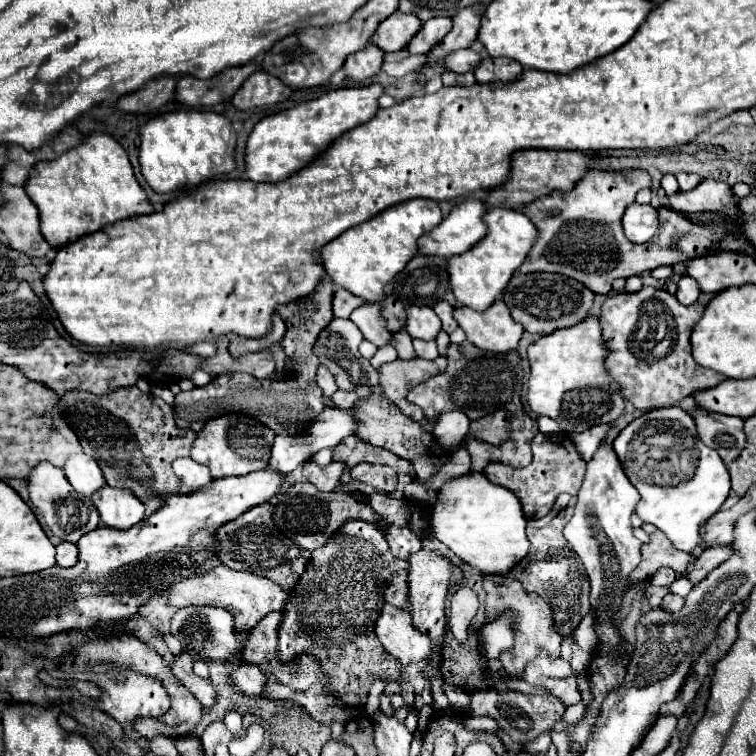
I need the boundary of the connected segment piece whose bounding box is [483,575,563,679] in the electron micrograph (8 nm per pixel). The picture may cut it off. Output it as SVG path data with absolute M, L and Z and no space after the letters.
M485 575L483 577L483 589L487 591L487 599L485 599L485 623L493 621L497 615L503 615L503 611L513 611L515 613L515 643L511 649L505 649L501 653L501 663L503 669L511 675L511 677L521 677L521 671L525 669L525 665L537 657L539 649L547 649L553 657L559 657L559 647L563 637L555 631L555 619L553 619L553 611L551 607L537 595L537 593L527 593L523 589L523 585L519 581L513 579L505 579L501 575Z

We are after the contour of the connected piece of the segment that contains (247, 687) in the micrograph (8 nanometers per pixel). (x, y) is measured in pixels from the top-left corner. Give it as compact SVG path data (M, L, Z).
M237 663L237 669L233 669L231 679L239 687L239 691L249 697L259 697L261 685L265 685L265 673L259 667L249 667L241 663Z

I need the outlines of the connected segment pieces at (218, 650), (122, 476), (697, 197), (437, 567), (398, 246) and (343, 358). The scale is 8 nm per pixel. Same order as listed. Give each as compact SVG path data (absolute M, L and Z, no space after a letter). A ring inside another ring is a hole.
M183 607L171 619L171 635L175 635L191 655L207 655L209 659L233 657L237 653L237 635L233 615L217 607Z
M135 385L133 387L119 387L109 395L93 395L87 391L69 391L57 403L59 411L67 425L77 433L79 443L85 453L97 459L105 483L111 487L129 487L141 501L149 497L165 497L169 493L179 493L181 481L173 475L171 463L177 457L189 457L189 449L193 447L193 439L197 437L191 429L179 429L175 425L173 407L167 405L163 399L155 397L153 393L141 393Z
M703 179L695 189L677 191L675 195L671 195L669 205L675 211L681 211L685 215L697 213L697 211L733 213L737 211L737 197L733 195L727 183L721 183L715 179Z
M417 551L409 557L409 613L413 617L413 627L425 633L433 647L429 651L431 665L439 667L443 659L443 645L445 645L445 633L447 633L447 619L445 619L445 597L449 589L449 577L451 577L451 561L439 551Z
M411 199L393 205L323 245L321 263L325 273L349 293L365 299L367 303L381 303L385 299L385 283L389 283L393 275L397 275L397 271L401 271L401 267L405 267L405 263L417 253L417 239L435 229L441 221L441 209L431 199Z
M335 317L317 337L315 345L313 345L313 355L319 357L319 361L333 373L335 383L339 389L343 391L357 391L359 397L369 397L371 395L371 387L377 385L377 371L371 367L371 363L367 359L361 357L359 353L359 343L363 341L361 331L357 329L357 325L349 319L339 319Z

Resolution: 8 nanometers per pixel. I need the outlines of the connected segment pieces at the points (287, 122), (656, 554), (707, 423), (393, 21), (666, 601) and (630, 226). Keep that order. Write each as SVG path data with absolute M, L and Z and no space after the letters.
M381 85L367 87L343 87L327 91L325 95L299 103L281 113L261 119L251 135L247 137L245 147L245 175L251 181L281 181L291 173L309 165L333 139L345 131L367 123L377 113L377 99L383 93Z
M661 531L651 533L651 541L641 547L641 557L641 563L629 575L631 583L649 579L661 567L671 567L677 573L685 573L685 567L693 563L693 557L689 553L677 551Z
M697 409L695 425L699 439L713 447L725 465L729 465L745 447L745 431L741 417L729 417L721 413L709 413L705 409Z
M395 11L377 27L371 43L381 47L385 53L399 51L417 35L421 27L423 27L423 21L417 15Z
M667 593L667 595L663 597L663 603L661 603L661 609L663 609L663 611L677 613L681 607L683 607L683 597L673 595L673 593Z
M633 203L623 215L625 237L633 243L645 243L657 233L657 209L653 205Z

